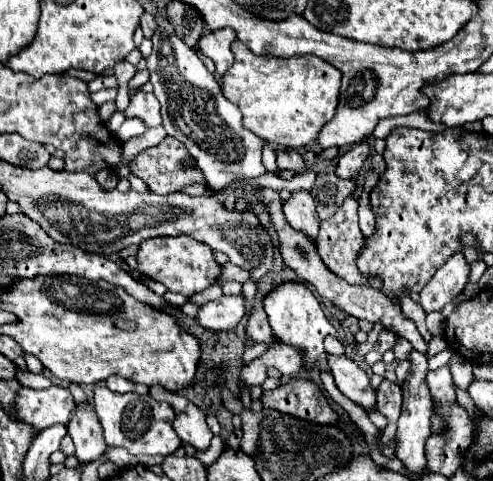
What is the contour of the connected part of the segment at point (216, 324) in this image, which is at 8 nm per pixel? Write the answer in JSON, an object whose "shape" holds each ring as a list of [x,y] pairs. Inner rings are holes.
{"shape":[[[221,296],[215,302],[207,302],[197,310],[197,324],[219,332],[219,330],[233,330],[241,318],[245,316],[245,304],[241,296]]]}

